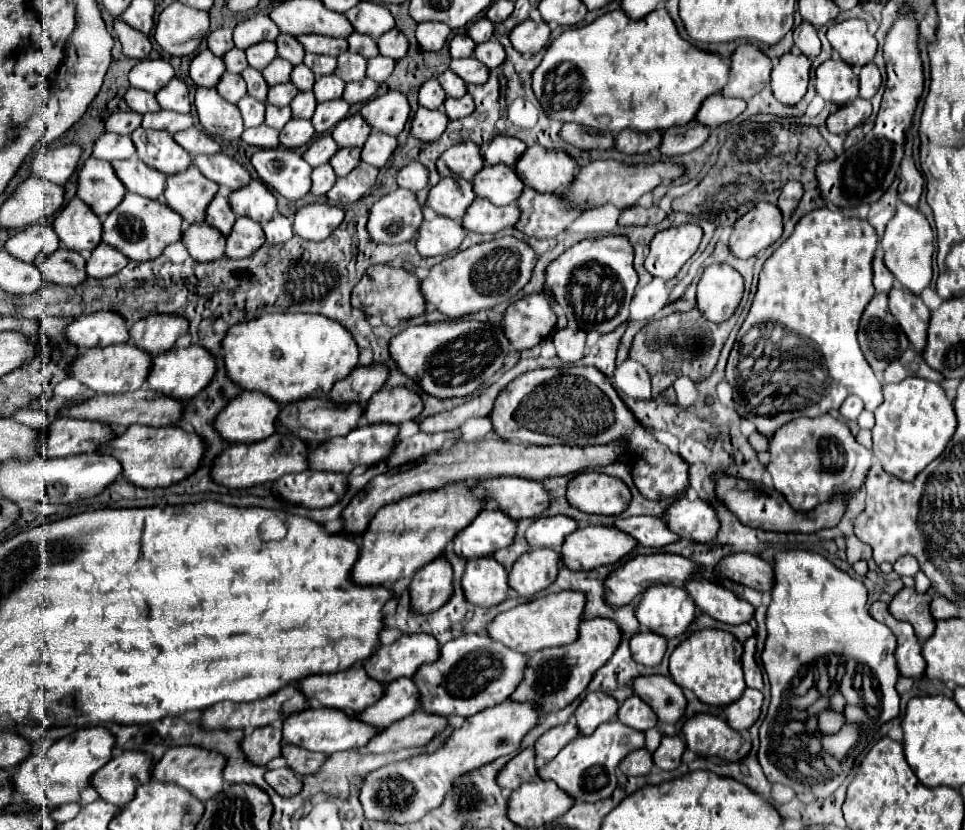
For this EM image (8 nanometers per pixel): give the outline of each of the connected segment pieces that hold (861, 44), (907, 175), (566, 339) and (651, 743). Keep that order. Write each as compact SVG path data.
M863 19L833 23L827 29L827 39L831 47L839 51L841 59L855 69L873 61L877 51L877 39L867 31L867 23Z
M905 157L901 161L901 173L899 173L899 199L911 207L917 207L919 197L923 193L923 175L919 173L915 159L913 157Z
M563 327L557 329L551 337L555 349L557 349L557 357L563 363L575 363L585 355L585 331L579 327Z
M653 727L653 729L649 729L649 731L645 731L645 739L647 739L647 741L645 741L645 747L653 753L653 751L659 747L661 737L663 737L663 735L661 735L655 727Z

